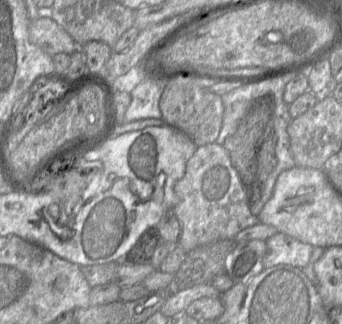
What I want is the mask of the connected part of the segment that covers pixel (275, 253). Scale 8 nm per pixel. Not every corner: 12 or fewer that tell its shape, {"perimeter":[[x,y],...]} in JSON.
{"perimeter":[[281,232],[265,242],[264,268],[302,269],[314,248]]}

